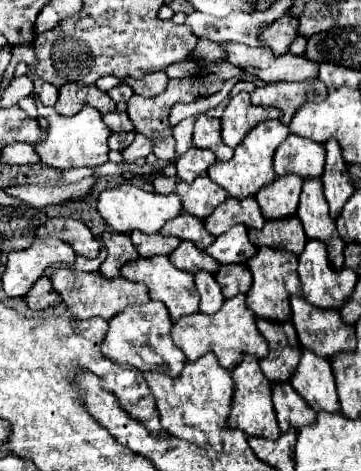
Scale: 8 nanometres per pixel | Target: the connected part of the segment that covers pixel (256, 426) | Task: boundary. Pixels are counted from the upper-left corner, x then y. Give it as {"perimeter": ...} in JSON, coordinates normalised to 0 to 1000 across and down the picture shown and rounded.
{"perimeter":[[[676,756],[665,773],[643,781],[643,807],[648,807],[648,837],[637,858],[637,883],[626,892],[632,909],[665,909],[687,926],[726,926],[726,930],[765,930],[776,921],[776,909],[765,900],[759,866],[753,866],[753,824],[742,803],[720,790],[715,760],[709,756]]]}

